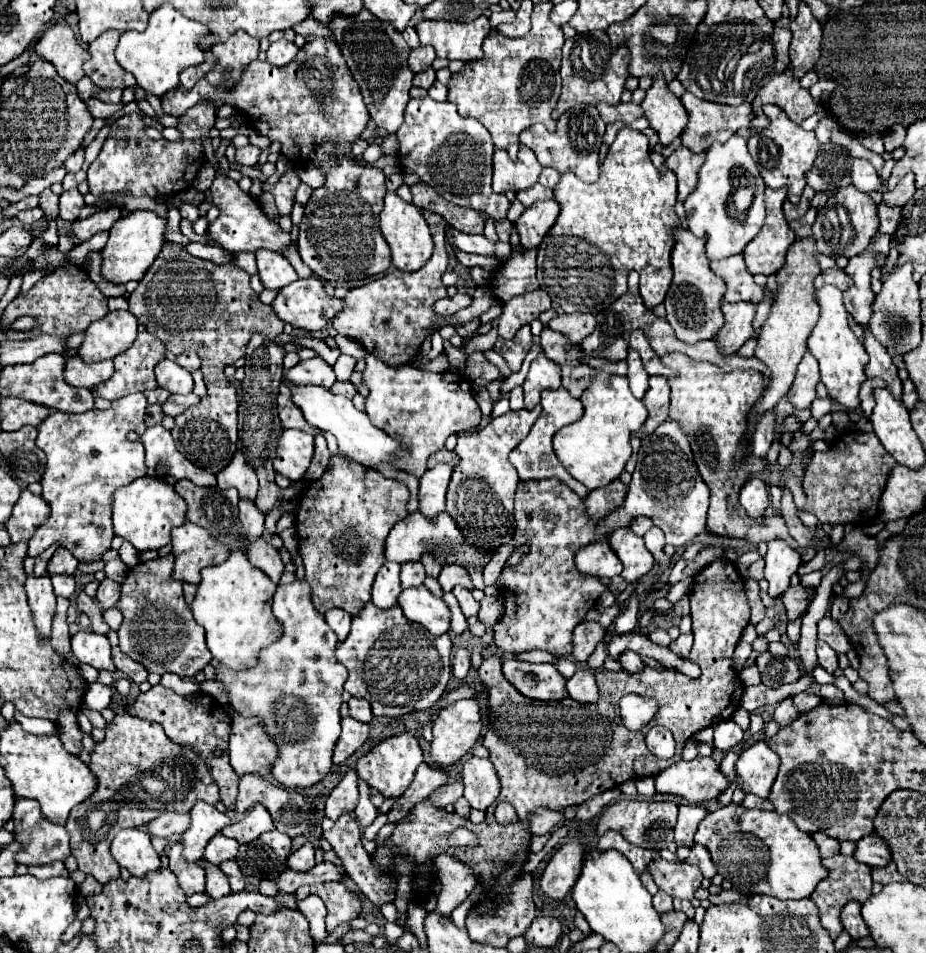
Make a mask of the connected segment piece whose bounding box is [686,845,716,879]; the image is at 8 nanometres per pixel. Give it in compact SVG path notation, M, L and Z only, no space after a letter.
M694 845L694 847L692 847L692 851L690 851L686 863L698 865L698 867L702 869L702 875L708 877L708 879L712 879L712 877L716 875L714 863L712 863L712 859L710 859L710 853L708 853L706 847L702 847L702 845Z

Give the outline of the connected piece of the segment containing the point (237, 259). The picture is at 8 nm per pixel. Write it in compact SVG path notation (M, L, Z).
M238 253L238 255L234 255L234 265L238 265L238 267L244 269L244 271L248 271L250 275L258 273L254 253Z

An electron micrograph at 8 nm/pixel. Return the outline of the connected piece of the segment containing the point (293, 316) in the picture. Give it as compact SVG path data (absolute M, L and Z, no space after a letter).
M310 277L298 279L280 289L272 307L276 315L292 327L318 331L332 321L332 317L342 310L343 304L343 299L330 299L322 283L316 277Z

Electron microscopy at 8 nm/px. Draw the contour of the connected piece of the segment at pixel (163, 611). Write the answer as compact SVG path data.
M174 555L140 563L138 571L130 571L122 583L122 595L116 603L124 615L124 621L118 629L120 649L130 655L134 661L142 663L152 673L172 671L180 677L194 677L202 671L212 655L204 643L204 627L200 627L190 613L184 595L182 581L172 577Z

